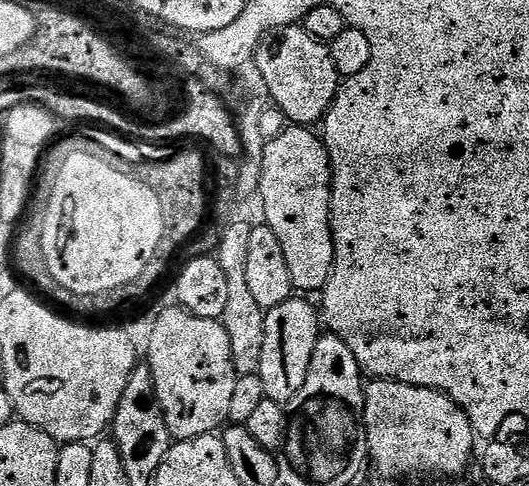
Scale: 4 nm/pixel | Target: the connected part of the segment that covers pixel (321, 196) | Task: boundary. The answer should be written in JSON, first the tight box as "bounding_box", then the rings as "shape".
{"bounding_box":[259,125,334,293],"shape":[[[289,125],[278,137],[267,140],[259,199],[264,206],[263,222],[274,229],[286,253],[293,288],[300,293],[323,292],[334,265],[332,166],[324,140],[315,130]]]}

